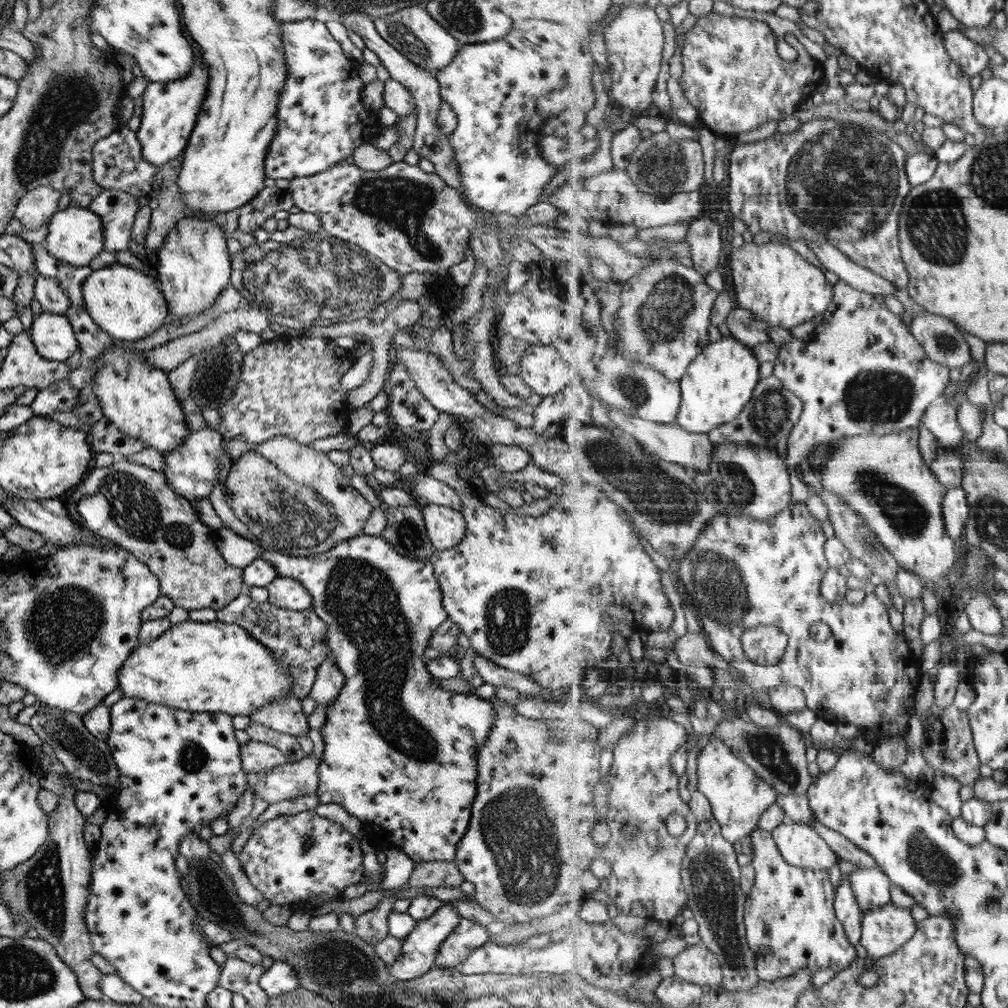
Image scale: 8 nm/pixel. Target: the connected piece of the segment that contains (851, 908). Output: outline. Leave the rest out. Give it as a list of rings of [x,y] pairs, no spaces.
[[[841,872],[842,880],[835,889],[837,919],[844,924],[846,934],[853,944],[860,944],[862,939],[862,922],[864,912],[861,911],[860,904],[853,892],[852,882],[849,872]]]

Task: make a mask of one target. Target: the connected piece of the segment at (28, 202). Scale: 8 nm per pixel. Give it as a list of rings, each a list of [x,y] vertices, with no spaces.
[[[37,186],[28,190],[21,198],[18,198],[14,208],[14,218],[19,220],[23,230],[35,231],[50,219],[57,211],[57,200],[60,192],[50,186]]]

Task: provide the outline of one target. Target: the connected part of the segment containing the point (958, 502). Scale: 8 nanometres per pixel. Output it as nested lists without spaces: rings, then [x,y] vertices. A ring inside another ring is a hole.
[[[962,486],[949,489],[944,498],[944,519],[949,534],[955,540],[963,539],[971,513],[968,492]]]

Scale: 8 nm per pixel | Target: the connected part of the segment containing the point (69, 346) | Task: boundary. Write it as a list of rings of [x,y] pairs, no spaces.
[[[40,313],[33,318],[27,338],[45,361],[64,362],[78,346],[71,325],[64,315]]]

